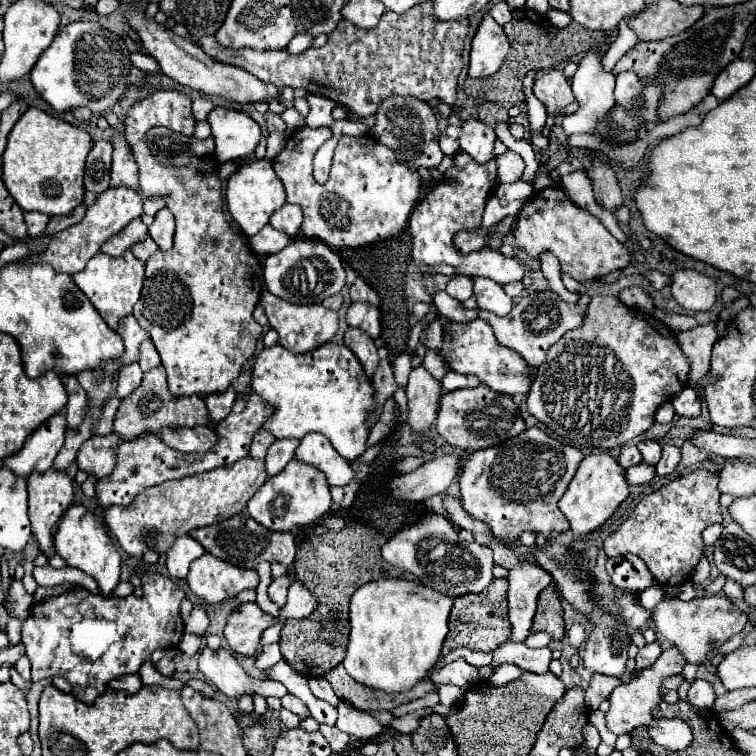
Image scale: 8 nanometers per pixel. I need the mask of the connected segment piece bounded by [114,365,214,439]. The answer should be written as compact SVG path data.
M156 367L154 371L144 373L144 379L140 383L140 387L128 395L126 399L122 399L116 419L114 419L114 433L122 435L122 439L136 439L142 433L156 433L162 429L182 429L182 427L196 427L196 425L212 425L208 415L206 415L206 405L204 405L204 397L200 395L192 395L192 397L172 397L166 385L166 371L164 367Z

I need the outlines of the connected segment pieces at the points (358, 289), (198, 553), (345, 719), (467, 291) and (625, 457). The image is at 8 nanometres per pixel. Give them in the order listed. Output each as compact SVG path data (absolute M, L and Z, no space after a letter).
M356 279L350 285L350 299L352 301L366 301L366 303L378 307L378 295L376 295L376 291L370 285L366 285L362 279Z
M182 537L182 539L176 539L174 541L174 547L172 551L168 553L168 559L166 559L166 569L170 573L172 579L186 579L188 577L188 567L194 559L202 557L206 551L204 547L192 539L192 537Z
M342 701L338 705L338 721L336 721L336 727L360 741L366 741L370 737L376 737L384 731L384 725L372 717L370 713L366 711L360 711L360 709L354 709L350 703Z
M454 275L454 277L450 279L450 283L446 285L446 293L452 295L454 299L458 299L460 303L466 301L468 297L472 297L470 277L466 277L466 275Z
M634 445L622 447L622 451L620 451L620 455L618 455L618 463L620 463L622 469L628 469L628 467L632 467L632 465L638 465L640 461L642 461L642 455L640 455L638 447L634 447Z

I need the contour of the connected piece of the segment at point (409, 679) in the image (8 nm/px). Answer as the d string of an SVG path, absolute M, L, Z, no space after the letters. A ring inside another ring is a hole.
M378 579L362 585L350 599L350 641L348 651L342 661L348 675L366 685L370 689L378 689L384 693L404 693L414 687L426 673L434 667L440 657L442 643L448 633L448 615L452 609L452 601L446 595L426 585L418 585L415 581L404 579Z

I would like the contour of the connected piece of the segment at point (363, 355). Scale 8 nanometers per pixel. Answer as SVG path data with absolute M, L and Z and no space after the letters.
M348 329L344 335L344 345L360 359L366 375L372 377L378 367L378 349L376 349L374 341L364 331Z

